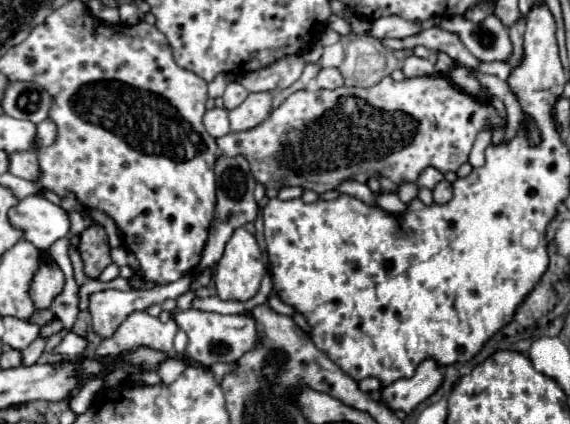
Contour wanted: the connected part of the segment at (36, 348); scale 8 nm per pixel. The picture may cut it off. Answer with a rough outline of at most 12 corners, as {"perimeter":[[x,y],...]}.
{"perimeter":[[35,338],[23,350],[23,364],[31,366],[43,354],[47,338]]}

